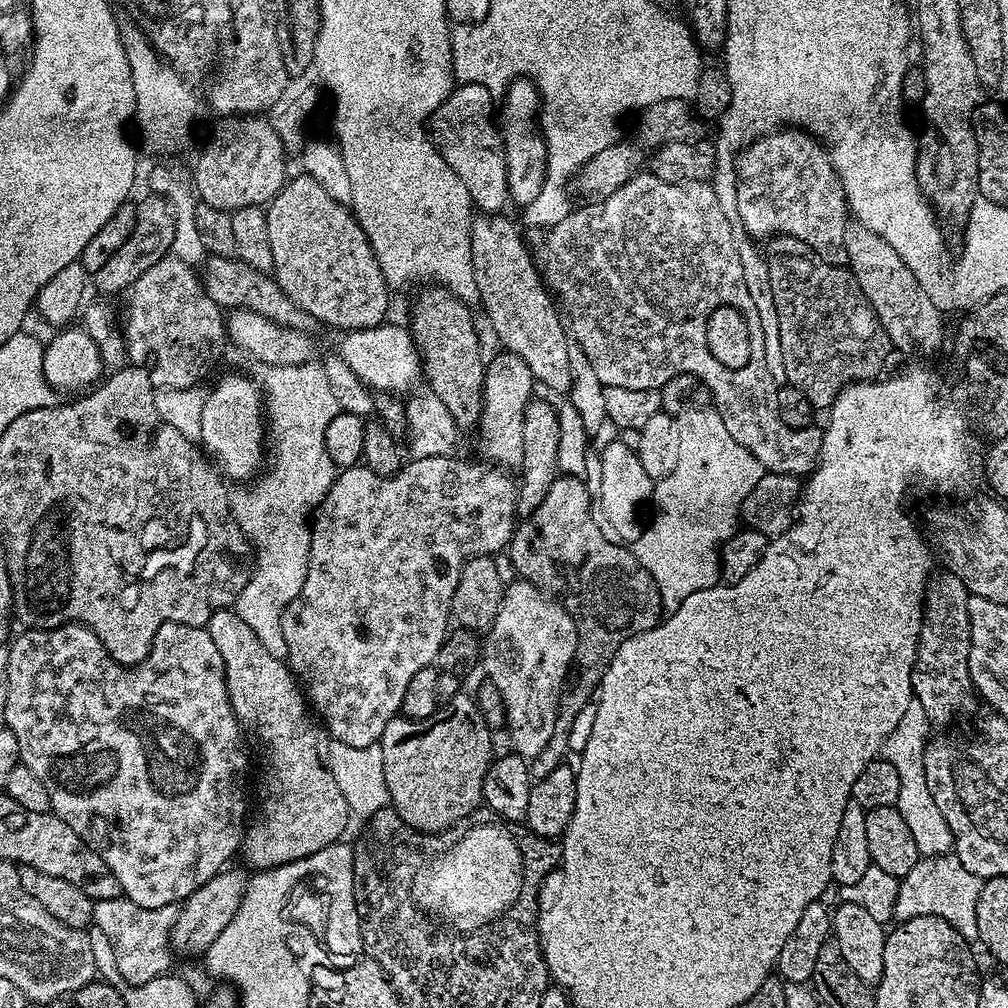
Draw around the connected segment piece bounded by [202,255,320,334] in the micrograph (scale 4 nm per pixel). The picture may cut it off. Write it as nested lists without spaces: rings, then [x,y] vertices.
[[[211,255],[202,268],[202,283],[210,298],[223,309],[254,310],[255,313],[278,322],[284,328],[296,329],[299,332],[312,334],[316,328],[319,329],[319,320],[293,302],[271,273],[255,270],[246,262],[242,262],[239,257]]]

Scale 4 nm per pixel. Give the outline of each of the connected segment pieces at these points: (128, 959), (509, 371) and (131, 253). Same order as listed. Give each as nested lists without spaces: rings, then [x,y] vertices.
[[[123,895],[109,900],[98,900],[94,903],[94,928],[97,928],[102,935],[108,939],[112,947],[112,960],[116,963],[116,972],[121,976],[124,984],[145,984],[154,978],[165,975],[172,964],[174,949],[170,943],[172,938],[172,927],[178,915],[178,908],[175,904],[167,904],[161,908],[143,908],[134,903],[133,900]]]
[[[500,350],[484,369],[484,405],[480,411],[480,452],[485,461],[505,470],[516,470],[524,463],[524,419],[526,406],[534,399],[534,381],[530,366],[518,354]]]
[[[148,194],[144,201],[136,204],[136,221],[130,238],[122,242],[122,246],[118,246],[118,251],[103,264],[102,270],[94,274],[97,290],[108,298],[112,298],[115,292],[127,293],[134,286],[134,282],[138,282],[138,278],[142,278],[142,274],[146,274],[146,270],[154,266],[154,262],[173,251],[176,243],[171,203],[162,196]]]

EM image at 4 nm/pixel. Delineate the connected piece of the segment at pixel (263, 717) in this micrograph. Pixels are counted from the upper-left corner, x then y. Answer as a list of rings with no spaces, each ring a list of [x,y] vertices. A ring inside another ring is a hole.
[[[223,608],[211,616],[206,625],[218,654],[222,654],[226,684],[232,709],[241,729],[256,735],[260,752],[264,755],[264,801],[261,802],[260,820],[247,825],[242,837],[242,856],[252,870],[277,868],[298,862],[323,847],[339,841],[348,824],[349,797],[338,790],[334,774],[328,765],[330,737],[321,721],[310,711],[309,701],[302,691],[302,685],[292,674],[291,668],[281,657],[270,654],[258,640],[258,634],[242,622],[232,608]]]

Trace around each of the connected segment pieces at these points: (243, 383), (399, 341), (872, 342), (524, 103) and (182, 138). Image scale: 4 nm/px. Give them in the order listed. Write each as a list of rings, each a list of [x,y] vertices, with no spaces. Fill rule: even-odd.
[[[248,376],[222,377],[213,386],[212,393],[205,395],[199,443],[225,473],[228,471],[240,480],[236,482],[247,481],[244,480],[247,476],[255,477],[261,471],[260,463],[266,460],[266,400],[261,385]]]
[[[385,322],[379,324],[376,328],[363,328],[357,332],[344,332],[341,335],[340,349],[338,355],[346,362],[346,366],[350,366],[350,370],[354,370],[354,374],[358,374],[358,378],[369,388],[380,394],[400,394],[396,392],[404,392],[408,388],[408,384],[415,385],[418,377],[422,372],[422,361],[419,352],[416,351],[416,343],[412,340],[411,331],[407,327],[404,328],[400,324],[391,324]]]
[[[777,235],[775,239],[771,241],[771,244],[773,254],[784,263],[776,265],[773,263],[771,267],[769,267],[768,273],[770,274],[770,283],[772,283],[772,289],[774,290],[774,306],[778,310],[780,341],[782,342],[782,350],[784,351],[786,373],[788,372],[789,376],[787,379],[791,381],[793,385],[806,386],[807,396],[816,410],[822,410],[822,408],[824,408],[824,410],[831,409],[833,402],[836,401],[836,395],[838,395],[846,385],[859,384],[863,381],[879,377],[881,373],[883,373],[880,371],[883,370],[884,363],[888,360],[888,351],[890,351],[888,336],[881,330],[878,318],[874,314],[874,310],[870,306],[866,294],[862,294],[862,287],[859,286],[858,282],[855,280],[855,275],[852,271],[849,271],[847,267],[839,264],[831,264],[829,260],[823,260],[806,241],[799,240],[793,236]]]
[[[527,78],[512,81],[507,92],[503,93],[504,137],[506,166],[508,167],[508,195],[511,203],[527,206],[544,191],[544,180],[548,176],[548,148],[540,131],[537,116],[540,110],[540,91]]]
[[[135,23],[120,24],[120,41],[126,50],[126,62],[130,62],[136,111],[134,124],[140,127],[140,136],[152,152],[180,152],[192,136],[192,123],[196,120],[196,96],[188,89],[181,73],[169,64],[148,40],[148,35]]]

